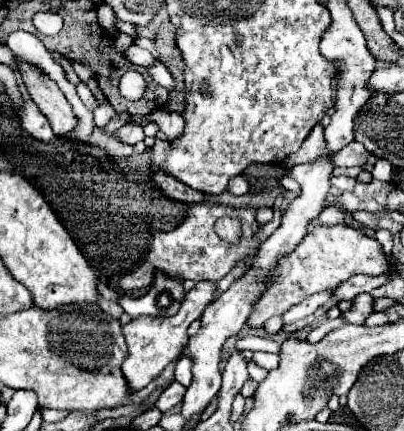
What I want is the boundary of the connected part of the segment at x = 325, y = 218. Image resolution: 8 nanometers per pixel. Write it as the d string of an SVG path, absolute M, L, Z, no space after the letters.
M332 203L332 205L326 205L326 207L322 209L322 213L320 213L314 221L308 223L306 231L312 231L316 225L338 225L338 223L346 223L348 217L352 217L352 215L350 215L344 207Z

